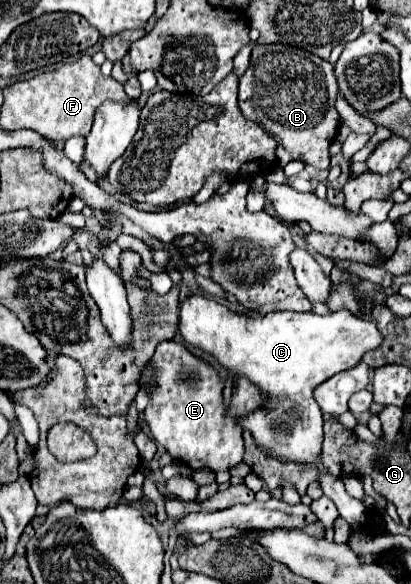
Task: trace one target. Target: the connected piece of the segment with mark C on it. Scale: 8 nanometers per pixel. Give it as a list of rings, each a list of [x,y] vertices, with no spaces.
[[[191,294],[179,308],[179,330],[185,342],[213,354],[229,372],[235,374],[235,378],[247,376],[269,398],[265,400],[265,406],[241,420],[241,426],[251,430],[255,442],[269,454],[277,458],[281,456],[285,462],[315,464],[319,468],[323,494],[335,502],[339,516],[353,530],[367,526],[369,510],[363,502],[345,492],[341,478],[323,470],[323,416],[315,404],[313,388],[337,372],[357,366],[365,352],[379,348],[381,332],[377,326],[345,310],[323,316],[313,312],[271,312],[263,318],[249,318],[235,314],[201,294]]]

